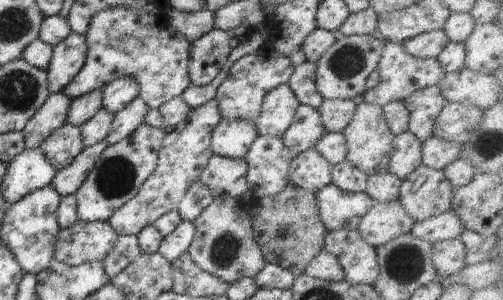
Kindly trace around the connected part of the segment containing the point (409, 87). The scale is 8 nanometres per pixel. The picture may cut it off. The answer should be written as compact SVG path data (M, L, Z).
M388 42L382 49L380 64L377 65L377 72L380 74L378 84L363 94L363 101L377 106L385 106L390 102L402 101L425 87L438 86L445 72L437 59L422 59L416 56L409 56L401 43Z

